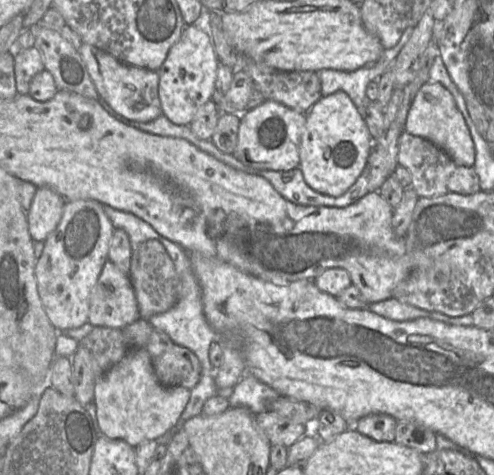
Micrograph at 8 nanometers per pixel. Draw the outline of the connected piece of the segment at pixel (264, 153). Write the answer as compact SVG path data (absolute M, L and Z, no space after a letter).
M266 100L240 115L238 140L233 153L239 161L259 170L289 171L299 167L300 141L306 113L297 112L273 100Z

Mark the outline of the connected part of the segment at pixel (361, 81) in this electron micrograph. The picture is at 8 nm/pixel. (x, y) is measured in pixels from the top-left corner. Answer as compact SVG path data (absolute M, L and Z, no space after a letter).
M413 26L407 27L397 44L384 50L381 57L370 66L361 67L354 71L322 69L317 71L321 82L322 96L328 96L336 91L344 91L349 95L357 109L367 104L366 88L371 81L376 81L387 71L396 59L400 50L409 40Z

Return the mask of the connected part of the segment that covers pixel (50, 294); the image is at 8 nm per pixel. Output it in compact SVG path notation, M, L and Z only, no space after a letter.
M93 199L72 200L66 201L59 224L44 241L35 276L44 310L59 332L79 328L88 322L90 296L109 258L114 230L103 204Z

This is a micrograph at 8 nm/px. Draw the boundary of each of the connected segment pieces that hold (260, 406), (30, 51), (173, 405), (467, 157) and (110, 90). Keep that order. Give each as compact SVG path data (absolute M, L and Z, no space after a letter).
M244 374L239 382L233 387L233 393L228 398L230 407L245 407L253 414L268 412L269 403L280 396L274 389L262 383L251 374Z
M36 46L16 50L14 75L17 93L27 95L31 79L44 69L43 57Z
M142 318L122 328L128 347L123 359L99 377L94 391L97 419L103 434L110 439L123 440L133 448L145 441L156 440L178 427L191 390L184 387L165 387L154 372L146 343L153 331L149 321Z
M425 83L417 92L404 125L404 130L414 136L424 138L444 152L458 165L473 167L475 146L451 93L440 83Z
M82 43L78 51L97 89L99 100L105 101L118 114L137 122L149 122L162 114L157 71L126 64L90 44Z

